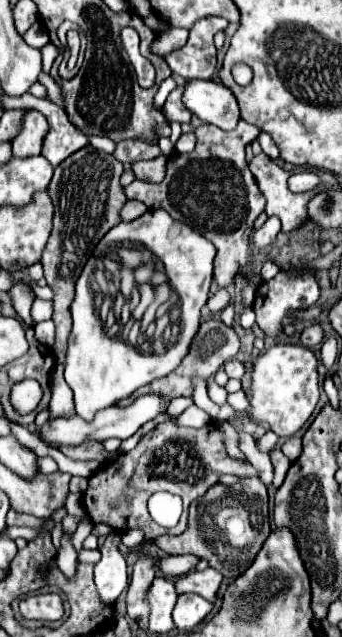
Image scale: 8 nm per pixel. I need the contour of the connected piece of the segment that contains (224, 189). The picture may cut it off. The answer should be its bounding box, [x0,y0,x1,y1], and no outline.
[125,121,265,285]

